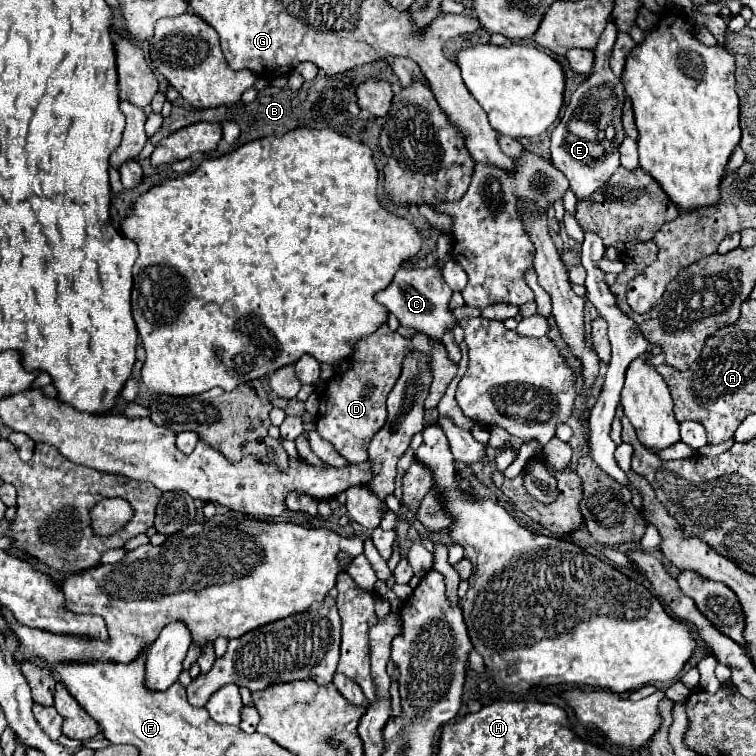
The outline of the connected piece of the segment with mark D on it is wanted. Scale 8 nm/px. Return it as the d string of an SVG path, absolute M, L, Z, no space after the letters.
M386 324L376 330L372 336L364 336L352 344L352 366L346 372L336 372L328 384L324 394L320 396L320 412L316 418L316 428L324 440L328 440L348 462L360 464L366 460L366 450L372 436L386 422L386 396L392 390L394 382L400 376L400 366L404 354L414 348L424 354L432 354L432 386L426 398L426 410L436 408L440 398L446 392L446 386L456 376L458 366L452 364L446 356L446 348L442 342L428 342L424 334L416 334L412 340L402 338L398 332L392 332Z

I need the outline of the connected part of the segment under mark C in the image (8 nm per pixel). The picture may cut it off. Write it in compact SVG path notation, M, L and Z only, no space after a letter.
M402 266L392 278L392 284L388 284L388 288L376 294L376 302L380 302L388 312L392 312L398 318L400 326L416 328L436 340L442 340L444 330L454 328L454 318L448 308L450 296L452 296L452 288L444 284L440 270Z

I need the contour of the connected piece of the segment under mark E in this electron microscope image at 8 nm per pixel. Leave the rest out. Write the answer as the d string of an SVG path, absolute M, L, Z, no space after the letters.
M610 20L594 48L594 66L590 76L572 92L564 116L550 136L550 160L552 164L556 164L556 168L560 168L560 172L564 172L576 198L592 196L594 190L600 184L604 184L604 180L608 180L620 166L618 146L624 140L624 128L622 128L624 84L620 78L612 74L608 66L614 42L616 42L616 26Z

